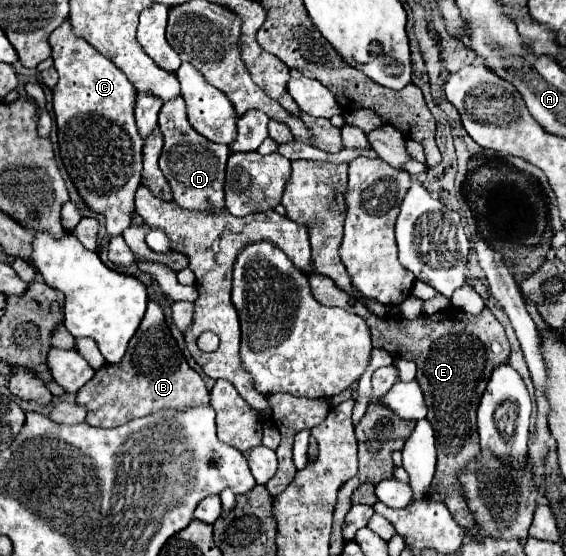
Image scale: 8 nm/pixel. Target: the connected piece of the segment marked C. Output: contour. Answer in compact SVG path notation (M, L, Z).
M66 20L62 22L52 34L50 34L50 46L52 46L52 60L54 68L60 74L58 84L54 86L54 114L58 124L58 144L60 144L60 156L62 162L74 180L80 196L84 198L86 206L94 208L98 212L98 198L110 198L104 204L104 216L106 216L106 234L108 238L120 236L124 228L130 226L130 206L126 204L126 198L134 198L136 188L140 186L140 172L142 172L142 138L138 134L136 122L134 122L134 102L136 102L136 90L128 82L128 78L108 62L98 50L94 50L90 44L86 44L84 38L76 36L72 30L72 24Z

